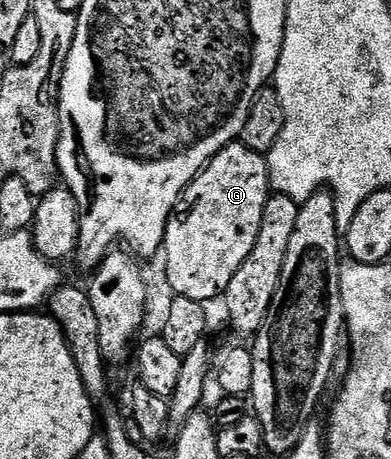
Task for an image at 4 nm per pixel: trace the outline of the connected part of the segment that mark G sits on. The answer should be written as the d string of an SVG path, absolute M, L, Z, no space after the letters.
M241 141L231 142L223 148L211 162L188 184L188 188L178 197L174 211L166 222L166 235L162 241L161 253L166 254L166 282L180 298L210 304L214 297L225 295L232 276L244 264L264 216L264 204L270 199L270 167L261 154L243 146Z

